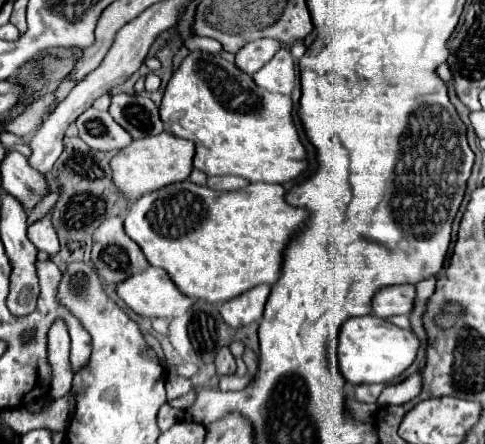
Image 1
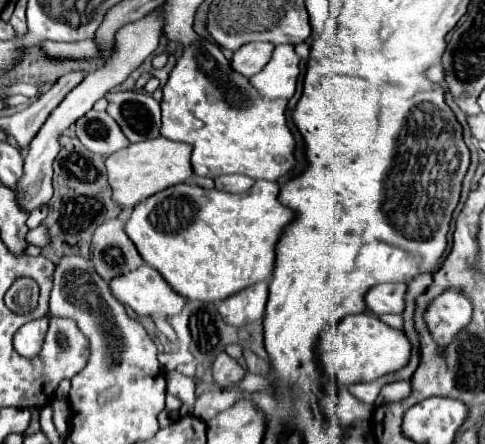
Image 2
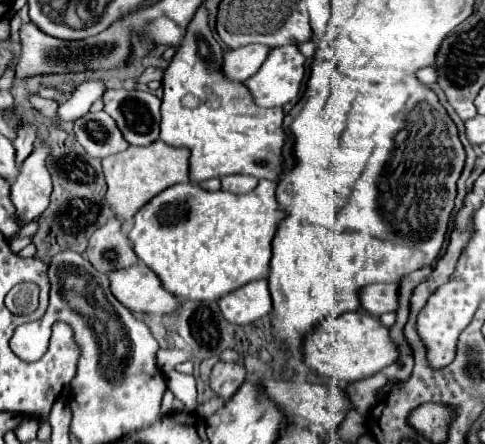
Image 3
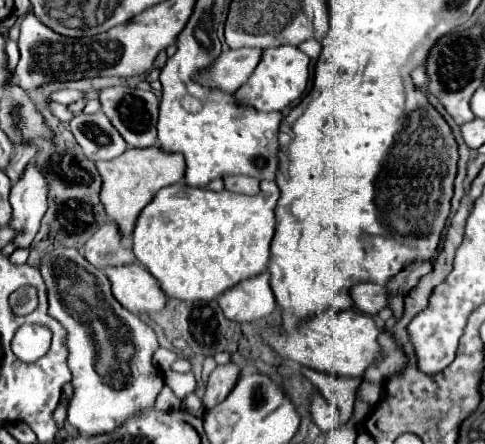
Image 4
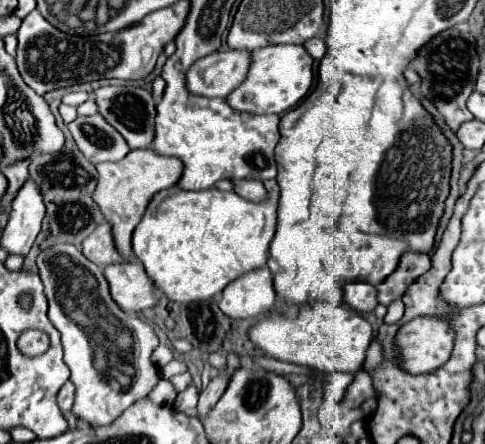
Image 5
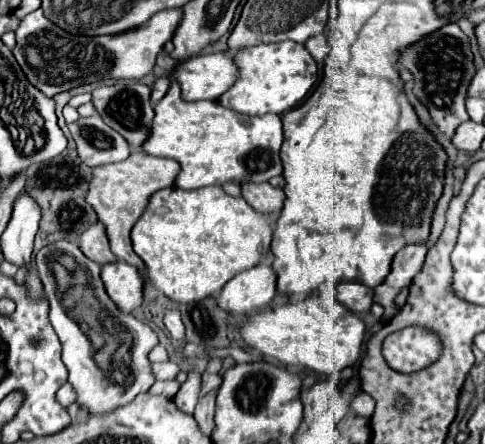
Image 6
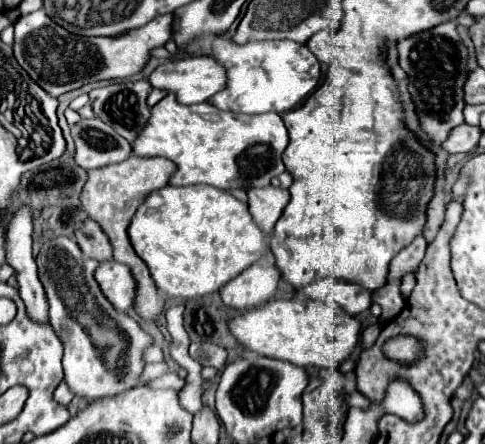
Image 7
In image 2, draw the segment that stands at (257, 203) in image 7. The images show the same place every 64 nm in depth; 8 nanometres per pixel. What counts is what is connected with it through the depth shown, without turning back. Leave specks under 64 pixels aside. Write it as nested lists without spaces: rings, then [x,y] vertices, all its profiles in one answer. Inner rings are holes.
[[[232,174],[232,176],[218,176],[214,178],[214,188],[222,192],[246,192],[254,184],[252,178]]]

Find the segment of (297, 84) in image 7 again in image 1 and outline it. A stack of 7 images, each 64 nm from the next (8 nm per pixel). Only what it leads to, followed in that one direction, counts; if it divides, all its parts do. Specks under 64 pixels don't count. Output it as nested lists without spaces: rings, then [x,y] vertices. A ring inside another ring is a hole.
[[[284,46],[268,64],[264,64],[256,74],[254,74],[256,84],[268,92],[280,92],[280,94],[290,94],[292,84],[294,84],[294,60]]]

